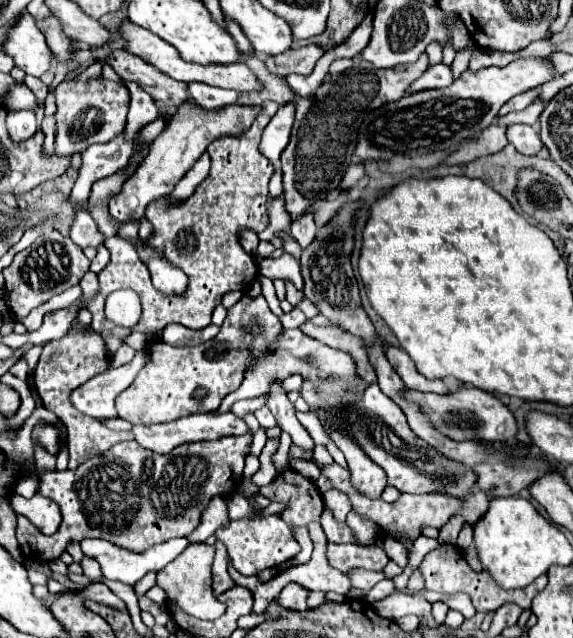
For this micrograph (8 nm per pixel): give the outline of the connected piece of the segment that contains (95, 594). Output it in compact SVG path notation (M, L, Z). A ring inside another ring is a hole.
M92 584L88 586L84 592L80 592L80 596L88 598L88 600L96 600L96 602L102 602L106 606L114 606L118 610L126 610L126 604L104 584Z

